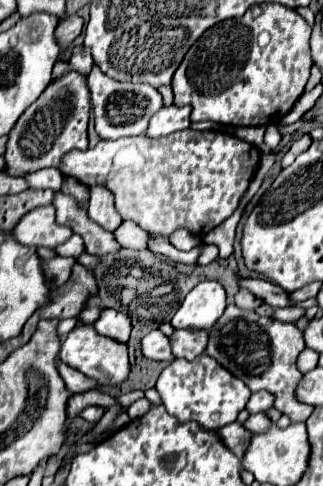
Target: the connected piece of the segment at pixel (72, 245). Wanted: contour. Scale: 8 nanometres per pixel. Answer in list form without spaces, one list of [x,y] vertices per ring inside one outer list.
[[[73,234],[65,243],[59,245],[56,249],[58,256],[78,258],[85,252],[85,246],[82,238]]]

